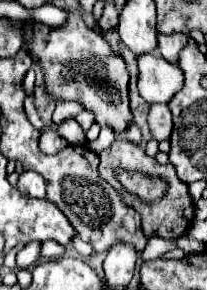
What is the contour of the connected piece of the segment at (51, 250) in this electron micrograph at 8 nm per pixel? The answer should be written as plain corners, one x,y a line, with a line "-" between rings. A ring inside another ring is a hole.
43,241
41,243
41,257
43,259
57,259
65,255
65,247
55,241

